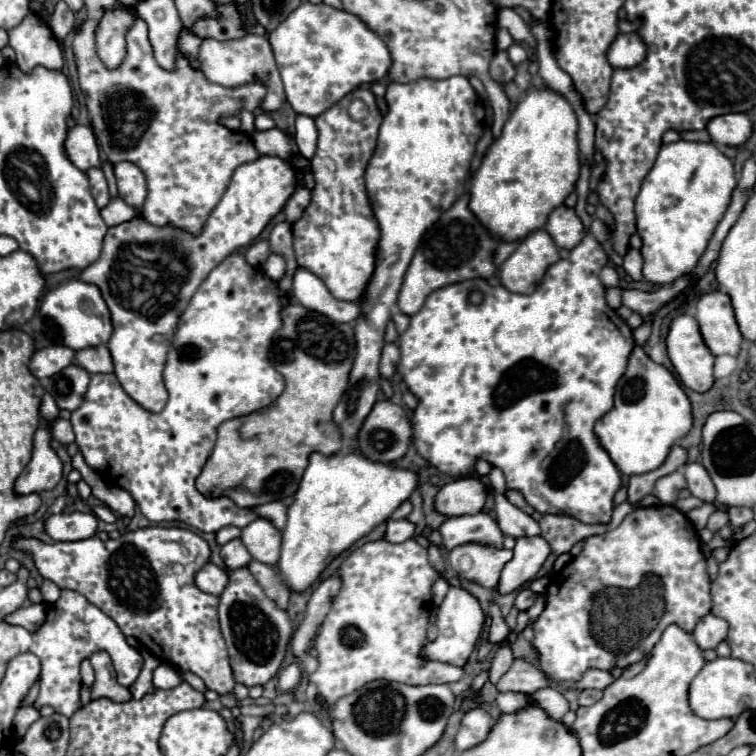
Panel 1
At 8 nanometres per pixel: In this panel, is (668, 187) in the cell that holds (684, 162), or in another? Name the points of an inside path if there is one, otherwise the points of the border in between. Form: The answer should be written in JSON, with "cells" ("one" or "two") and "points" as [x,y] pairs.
{"cells":"one","points":[[677,175]]}

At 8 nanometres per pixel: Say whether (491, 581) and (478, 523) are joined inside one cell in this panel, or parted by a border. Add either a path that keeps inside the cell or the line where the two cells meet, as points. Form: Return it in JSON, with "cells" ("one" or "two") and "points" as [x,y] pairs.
{"cells":"two","points":[[446,554],[453,550],[453,548],[458,548],[461,546],[465,546],[465,544],[472,543],[496,549],[504,548]]}

